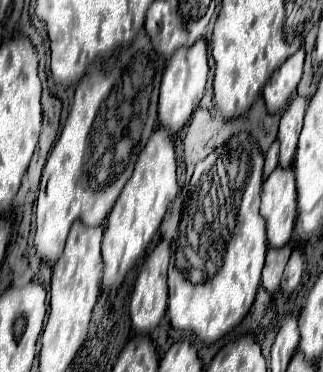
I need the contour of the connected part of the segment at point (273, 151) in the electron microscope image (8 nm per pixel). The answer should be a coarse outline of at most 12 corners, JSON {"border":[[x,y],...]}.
{"border":[[278,141],[266,151],[264,177],[278,167]]}

